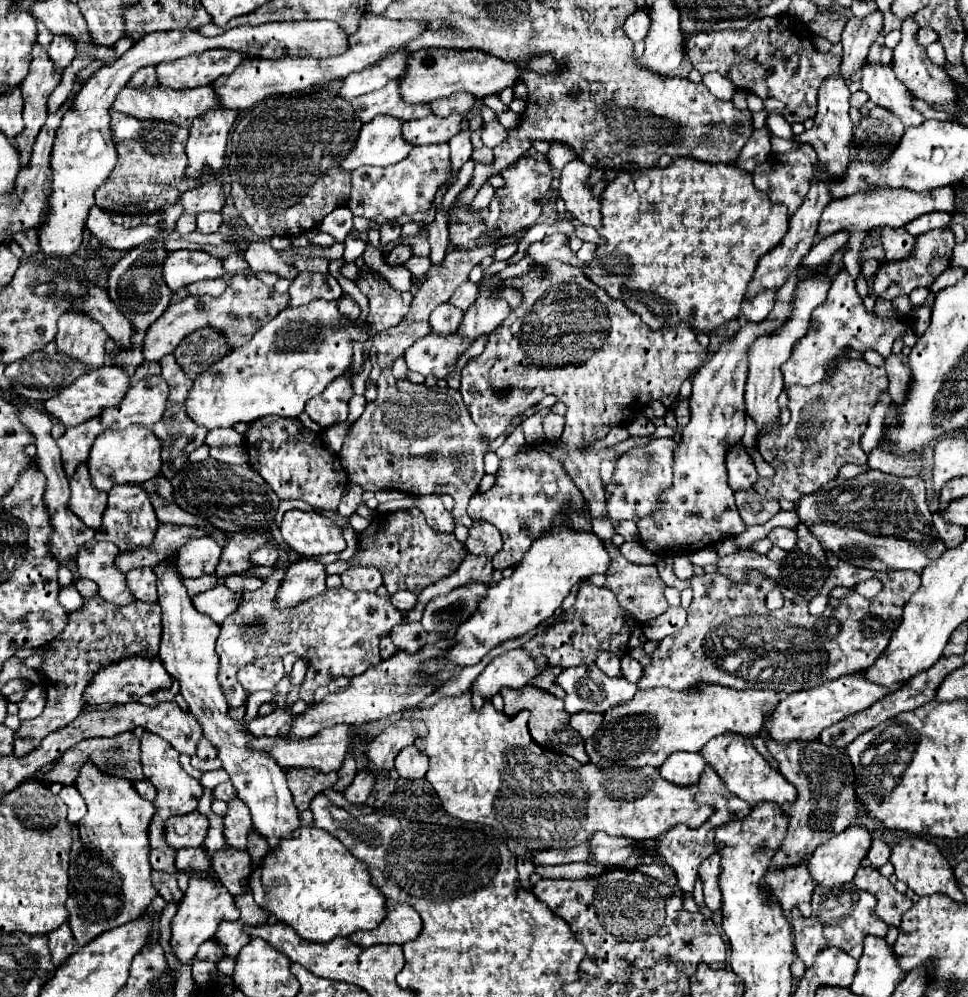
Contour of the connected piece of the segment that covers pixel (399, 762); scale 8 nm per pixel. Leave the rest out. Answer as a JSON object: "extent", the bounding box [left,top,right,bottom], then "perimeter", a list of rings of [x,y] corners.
{"extent":[395,746,427,780],"perimeter":[[[407,746],[397,754],[395,768],[405,780],[421,780],[427,772],[427,756],[419,752],[415,746]]]}

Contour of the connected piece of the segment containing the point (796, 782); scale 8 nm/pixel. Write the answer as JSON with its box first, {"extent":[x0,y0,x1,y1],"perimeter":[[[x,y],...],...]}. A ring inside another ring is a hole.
{"extent":[761,734,859,870],"perimeter":[[[761,734],[765,740],[769,752],[779,762],[779,772],[797,788],[797,802],[785,804],[785,812],[789,812],[789,826],[787,834],[777,848],[777,854],[773,856],[773,862],[769,864],[769,870],[779,868],[793,868],[801,860],[809,858],[813,850],[845,830],[857,816],[859,816],[859,804],[855,798],[855,778],[853,778],[853,766],[849,762],[849,756],[845,750],[825,746],[823,742],[791,742],[791,744],[779,744],[771,740],[767,734]]]}

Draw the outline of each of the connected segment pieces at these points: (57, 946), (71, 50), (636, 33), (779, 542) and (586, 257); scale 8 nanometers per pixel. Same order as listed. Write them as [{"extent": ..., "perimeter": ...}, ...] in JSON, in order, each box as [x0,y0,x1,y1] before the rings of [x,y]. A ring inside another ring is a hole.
[{"extent":[49,924,77,966],"perimeter":[[[63,924],[61,928],[57,928],[55,932],[49,934],[49,952],[51,952],[55,966],[63,964],[71,954],[75,954],[75,950],[77,950],[77,946],[75,946],[73,934],[67,924]]]},{"extent":[47,38,77,68],"perimeter":[[[53,38],[51,46],[47,48],[51,60],[55,62],[57,68],[67,68],[71,64],[71,60],[75,58],[77,50],[73,46],[73,38]]]},{"extent":[623,10,649,42],"perimeter":[[[637,10],[635,14],[631,14],[627,20],[625,20],[625,26],[623,26],[625,34],[633,40],[633,42],[639,42],[647,36],[649,32],[649,16],[643,12],[643,10]]]},{"extent":[767,528,797,550],"perimeter":[[[775,528],[767,538],[773,542],[773,546],[779,546],[783,550],[793,550],[797,544],[797,532],[789,528]]]},{"extent":[576,242,597,262],"perimeter":[[[584,242],[582,247],[577,251],[576,255],[582,262],[590,262],[595,259],[597,246],[593,243]]]}]

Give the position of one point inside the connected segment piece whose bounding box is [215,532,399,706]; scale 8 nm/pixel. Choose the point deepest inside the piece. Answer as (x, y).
(338, 632)

